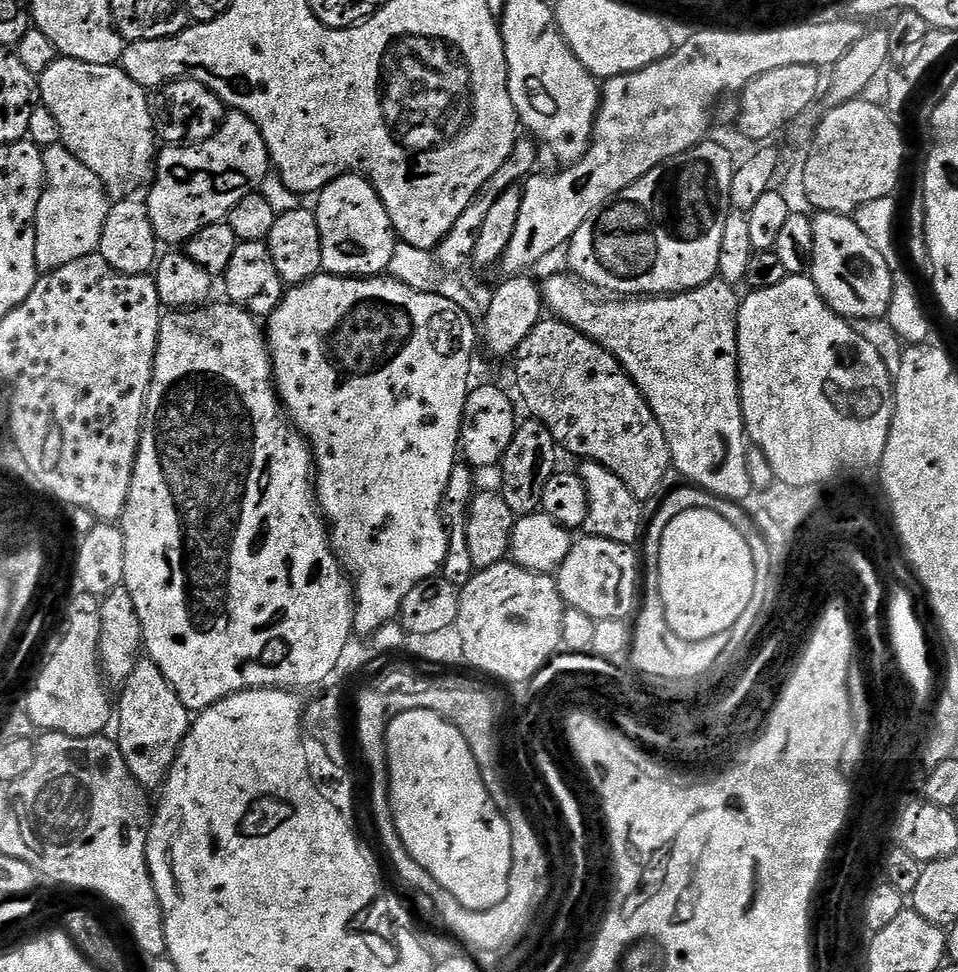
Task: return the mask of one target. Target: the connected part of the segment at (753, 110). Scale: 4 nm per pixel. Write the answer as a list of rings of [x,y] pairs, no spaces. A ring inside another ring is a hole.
[[[782,66],[778,70],[770,70],[758,78],[754,78],[739,93],[740,99],[740,117],[736,124],[740,127],[740,132],[748,140],[760,140],[756,142],[768,142],[771,136],[776,136],[784,127],[795,125],[800,117],[809,111],[808,108],[816,100],[816,95],[821,95],[822,84],[820,88],[821,69],[814,66]]]

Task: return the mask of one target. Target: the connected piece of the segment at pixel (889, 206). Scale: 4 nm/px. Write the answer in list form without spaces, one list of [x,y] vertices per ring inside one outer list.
[[[895,195],[874,198],[874,202],[866,202],[866,206],[854,213],[854,219],[858,230],[862,230],[866,238],[870,238],[870,246],[874,246],[874,250],[878,250],[878,254],[886,258],[886,266],[890,266],[892,271],[892,304],[888,307],[886,321],[905,345],[915,346],[929,339],[928,320],[924,317],[924,308],[920,305],[919,298],[916,297],[916,288],[912,285],[911,278],[904,273],[904,264],[896,253],[896,240],[892,237],[892,227],[896,224],[896,199]]]

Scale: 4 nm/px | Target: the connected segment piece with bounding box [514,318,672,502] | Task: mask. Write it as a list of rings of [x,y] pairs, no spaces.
[[[555,318],[541,319],[534,330],[526,334],[522,346],[514,353],[515,360],[516,388],[525,406],[532,411],[529,412],[531,419],[544,423],[563,451],[565,448],[570,455],[580,456],[581,461],[593,460],[606,466],[606,470],[618,474],[618,478],[626,482],[634,498],[648,502],[670,473],[672,455],[666,434],[662,434],[662,426],[658,426],[658,418],[654,418],[640,389],[622,365],[601,344],[595,344],[583,332]]]

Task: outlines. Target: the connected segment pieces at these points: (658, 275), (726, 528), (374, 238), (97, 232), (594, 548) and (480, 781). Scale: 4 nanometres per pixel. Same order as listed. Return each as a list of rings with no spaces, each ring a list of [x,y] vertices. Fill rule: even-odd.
[[[712,138],[694,145],[688,152],[678,154],[673,160],[667,160],[665,164],[659,164],[654,170],[650,170],[650,174],[638,178],[638,182],[634,182],[626,190],[618,193],[609,204],[594,210],[594,214],[590,214],[590,218],[586,218],[586,222],[582,222],[582,226],[578,226],[578,230],[566,245],[568,264],[572,267],[569,268],[571,275],[575,276],[577,280],[584,281],[593,289],[605,288],[608,291],[605,293],[615,294],[620,298],[655,298],[678,292],[688,292],[691,288],[709,284],[718,273],[718,254],[722,250],[722,226],[725,216],[730,211],[728,199],[730,198],[730,182],[733,171],[734,159],[732,160],[731,154],[722,145],[715,144]]]
[[[686,510],[666,526],[660,539],[660,597],[670,630],[683,640],[711,642],[714,634],[730,632],[754,595],[755,568],[746,538],[710,510]]]
[[[359,174],[340,176],[331,180],[329,184],[319,189],[320,197],[314,203],[314,211],[318,218],[318,234],[322,238],[323,271],[329,276],[350,276],[353,278],[367,278],[387,273],[390,258],[394,258],[394,246],[398,237],[392,223],[390,214],[386,214],[386,206],[382,198],[376,193],[376,188]]]
[[[52,144],[43,149],[44,193],[36,211],[36,237],[34,258],[36,271],[53,272],[78,258],[93,255],[99,249],[102,226],[108,217],[110,197],[102,182],[92,170],[82,166],[64,145]]]
[[[584,536],[573,543],[570,554],[554,576],[567,607],[582,610],[595,620],[628,620],[638,604],[638,552],[635,547]]]
[[[410,710],[391,717],[386,729],[386,765],[390,777],[390,793],[393,812],[393,820],[397,826],[397,832],[405,844],[406,850],[413,856],[419,866],[425,868],[426,873],[438,882],[440,892],[449,892],[456,904],[461,904],[470,910],[499,909],[506,901],[506,886],[510,886],[510,866],[512,865],[512,839],[510,838],[510,826],[507,815],[496,807],[492,795],[488,793],[488,787],[484,785],[484,776],[480,773],[478,762],[460,731],[448,720],[443,720],[438,714],[430,710]]]

